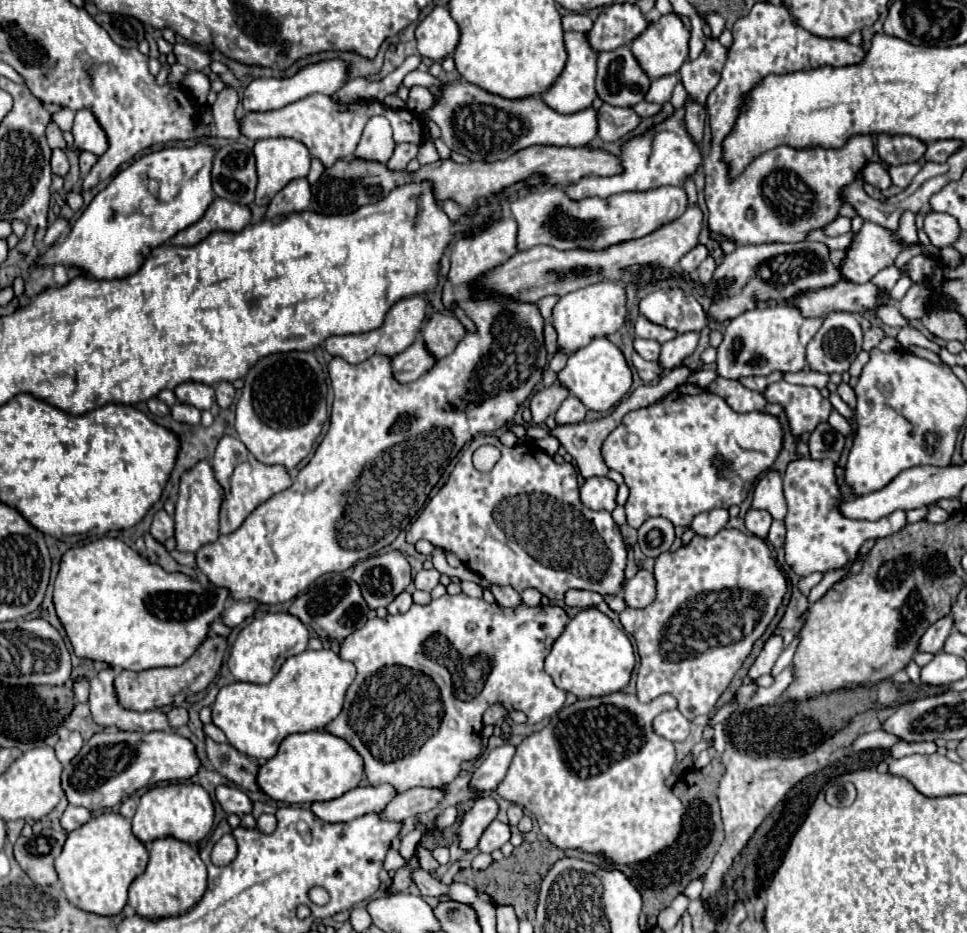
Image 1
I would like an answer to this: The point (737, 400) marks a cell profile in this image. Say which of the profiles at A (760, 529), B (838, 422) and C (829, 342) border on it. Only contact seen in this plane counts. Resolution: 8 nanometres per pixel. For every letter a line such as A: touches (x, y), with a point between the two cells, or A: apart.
A: apart
B: apart
C: apart

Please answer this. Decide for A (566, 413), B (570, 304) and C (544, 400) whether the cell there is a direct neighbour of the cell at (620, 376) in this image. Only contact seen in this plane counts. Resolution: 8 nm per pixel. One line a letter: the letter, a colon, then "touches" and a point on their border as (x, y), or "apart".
A: touches (580, 400)
B: touches (586, 344)
C: touches (565, 386)

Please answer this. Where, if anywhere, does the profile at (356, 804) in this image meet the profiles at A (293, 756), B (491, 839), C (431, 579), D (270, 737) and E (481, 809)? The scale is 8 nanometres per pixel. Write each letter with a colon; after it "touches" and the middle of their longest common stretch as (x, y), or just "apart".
A: touches (335, 797)
B: apart
C: apart
D: apart
E: apart

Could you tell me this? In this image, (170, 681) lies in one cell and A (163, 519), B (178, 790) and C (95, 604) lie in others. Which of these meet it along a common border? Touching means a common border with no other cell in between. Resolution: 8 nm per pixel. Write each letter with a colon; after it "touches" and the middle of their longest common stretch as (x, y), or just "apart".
A: apart
B: apart
C: touches (166, 666)

